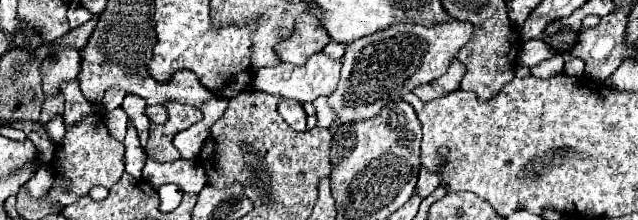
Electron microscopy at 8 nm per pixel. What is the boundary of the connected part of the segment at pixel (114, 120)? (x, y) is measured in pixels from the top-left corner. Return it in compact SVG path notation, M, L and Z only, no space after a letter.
M116 108L116 110L108 112L104 120L106 120L106 126L108 126L110 134L112 134L116 140L122 142L124 136L126 136L126 122L128 122L126 112L124 112L122 108Z

